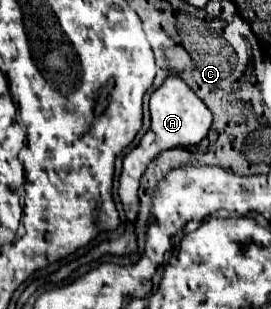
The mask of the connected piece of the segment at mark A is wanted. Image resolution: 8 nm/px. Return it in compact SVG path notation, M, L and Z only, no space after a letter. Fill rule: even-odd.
M170 75L164 81L164 85L152 93L152 97L150 97L150 115L152 115L150 133L146 133L140 139L140 143L136 145L136 149L132 149L124 157L124 167L122 167L122 175L120 175L120 187L118 187L120 201L126 209L126 217L132 225L136 223L136 217L138 217L138 211L140 211L138 187L140 187L140 179L142 179L148 163L152 159L156 159L166 149L196 145L200 139L206 137L206 133L212 125L210 109L196 97L196 93L178 75Z

